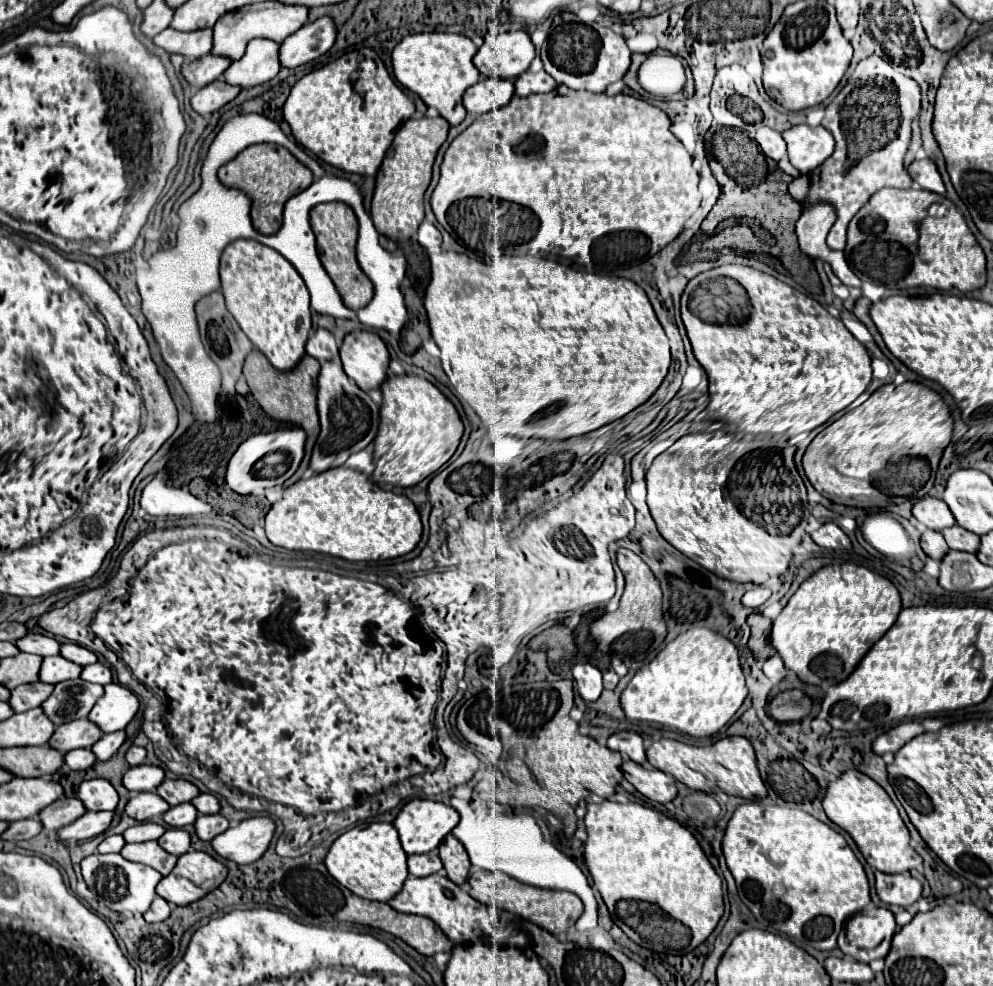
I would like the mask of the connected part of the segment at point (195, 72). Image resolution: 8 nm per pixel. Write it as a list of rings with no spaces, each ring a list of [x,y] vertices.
[[[205,55],[201,59],[183,63],[181,75],[191,87],[201,89],[201,87],[217,81],[229,65],[231,65],[229,59],[215,59],[213,55]]]

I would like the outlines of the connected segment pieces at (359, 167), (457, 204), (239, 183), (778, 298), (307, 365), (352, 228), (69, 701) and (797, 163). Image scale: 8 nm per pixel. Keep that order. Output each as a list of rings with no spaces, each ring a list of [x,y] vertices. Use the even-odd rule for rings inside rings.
[[[367,47],[345,53],[301,77],[283,105],[293,137],[307,151],[323,163],[359,175],[377,173],[397,127],[413,113],[413,101],[389,77],[377,53]]]
[[[557,83],[558,87],[546,94],[533,94],[531,97],[517,97],[507,103],[507,107],[489,111],[477,121],[473,121],[445,151],[443,163],[441,163],[441,179],[431,195],[431,207],[437,217],[437,221],[443,225],[443,229],[463,247],[473,251],[479,259],[489,251],[491,245],[499,245],[503,253],[507,255],[537,255],[537,253],[549,253],[557,257],[567,257],[583,265],[591,273],[605,273],[611,275],[619,269],[627,269],[633,265],[639,265],[659,253],[667,243],[671,243],[681,231],[685,221],[697,211],[701,203],[701,193],[697,189],[699,175],[695,173],[691,165],[691,155],[683,147],[679,139],[669,131],[671,121],[669,117],[641,101],[629,95],[607,95],[605,91],[595,95],[585,89],[569,89],[563,83]]]
[[[251,145],[219,167],[217,177],[225,187],[241,189],[251,199],[251,221],[263,235],[273,235],[281,227],[285,201],[305,191],[313,183],[313,173],[281,145]]]
[[[721,265],[715,267],[711,271],[699,273],[697,277],[693,277],[681,297],[681,319],[683,325],[687,329],[687,337],[691,341],[695,359],[701,363],[701,367],[705,369],[707,377],[709,377],[709,395],[711,401],[707,405],[707,417],[713,421],[725,421],[725,423],[735,423],[739,431],[743,433],[751,433],[751,435],[759,435],[759,433],[769,433],[769,435],[777,435],[777,433],[787,433],[797,435],[797,433],[807,433],[813,431],[813,427],[823,425],[827,419],[831,419],[835,413],[847,409],[869,385],[872,379],[871,359],[869,359],[868,351],[847,331],[847,327],[841,323],[841,319],[833,317],[831,313],[827,313],[813,297],[807,293],[797,293],[793,287],[781,283],[779,279],[771,277],[767,273],[751,269],[747,265]]]
[[[251,351],[245,359],[243,375],[247,379],[249,391],[253,393],[255,401],[261,405],[261,409],[277,421],[287,421],[299,425],[307,433],[307,447],[311,449],[317,435],[319,435],[319,415],[317,415],[317,403],[315,403],[315,391],[317,391],[317,375],[319,375],[319,361],[305,355],[301,363],[291,371],[279,371],[275,369],[267,357],[261,351]]]
[[[321,203],[315,209],[311,209],[311,227],[317,237],[317,251],[319,259],[327,271],[327,275],[333,279],[341,301],[345,307],[357,311],[365,307],[373,297],[373,283],[369,277],[361,271],[357,259],[355,259],[355,243],[357,243],[357,217],[353,209],[345,203]]]
[[[69,679],[55,685],[55,691],[47,701],[41,703],[41,707],[51,723],[59,727],[63,723],[87,717],[101,695],[103,687],[83,683],[81,679]]]
[[[797,125],[787,129],[783,139],[787,143],[791,165],[801,173],[811,173],[817,169],[835,149],[835,139],[825,127]]]

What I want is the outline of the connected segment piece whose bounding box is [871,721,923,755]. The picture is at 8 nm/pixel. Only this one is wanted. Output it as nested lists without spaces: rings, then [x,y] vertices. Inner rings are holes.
[[[911,721],[911,723],[901,723],[897,727],[893,727],[891,731],[879,735],[871,749],[877,753],[877,755],[885,755],[885,753],[897,753],[907,741],[911,741],[913,737],[917,737],[919,733],[923,733],[923,727],[921,723],[917,721]]]

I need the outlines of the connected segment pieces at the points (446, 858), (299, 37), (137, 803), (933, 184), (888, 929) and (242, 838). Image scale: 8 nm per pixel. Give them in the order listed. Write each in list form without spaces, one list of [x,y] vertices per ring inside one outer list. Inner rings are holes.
[[[451,833],[441,841],[439,857],[441,857],[443,869],[447,871],[447,877],[457,885],[465,885],[471,863],[467,859],[467,853],[463,851],[463,845]]]
[[[321,17],[315,23],[303,25],[297,33],[289,35],[279,47],[281,67],[299,67],[327,53],[335,43],[335,25],[329,17]]]
[[[135,793],[129,799],[125,813],[135,821],[149,821],[153,817],[163,815],[167,809],[169,805],[163,803],[163,799],[159,799],[155,793]]]
[[[919,159],[919,161],[913,161],[909,167],[907,167],[911,179],[925,191],[933,191],[933,193],[939,193],[939,195],[945,195],[945,185],[941,181],[941,175],[935,167],[935,163],[931,159]]]
[[[867,907],[851,915],[839,935],[839,949],[861,963],[883,959],[897,929],[895,917],[885,907]]]
[[[251,817],[241,821],[237,827],[229,827],[225,833],[217,835],[211,841],[211,847],[219,857],[235,861],[237,865],[247,865],[265,853],[273,831],[275,823],[269,817]]]

